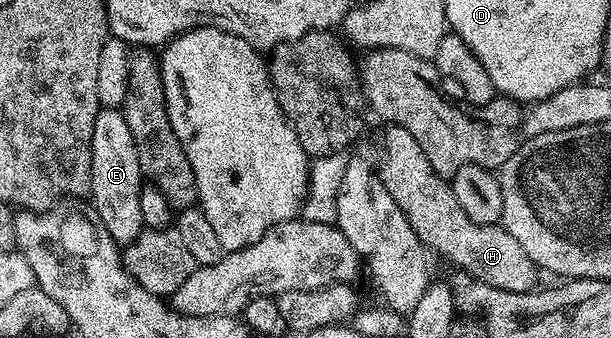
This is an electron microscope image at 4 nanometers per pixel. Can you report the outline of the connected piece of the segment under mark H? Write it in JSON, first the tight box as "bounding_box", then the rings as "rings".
{"bounding_box":[376,124,540,293],"rings":[[[387,124],[382,133],[382,150],[376,160],[376,172],[380,183],[396,199],[400,211],[408,219],[412,231],[431,254],[439,253],[446,261],[451,261],[454,267],[465,271],[478,281],[488,283],[504,291],[528,293],[535,288],[534,280],[540,276],[540,270],[532,259],[512,239],[512,235],[501,224],[477,225],[460,211],[460,203],[456,203],[456,195],[450,189],[450,182],[440,174],[420,151],[420,143],[412,139],[404,127]]]}

